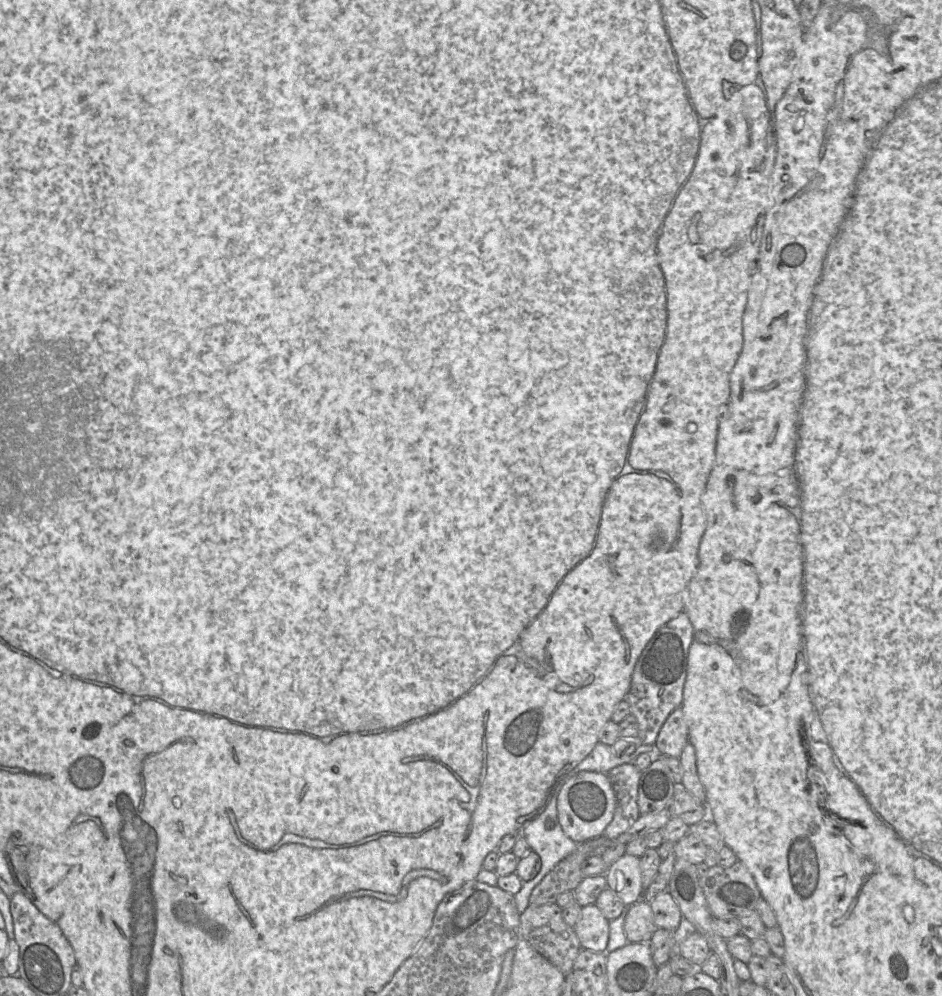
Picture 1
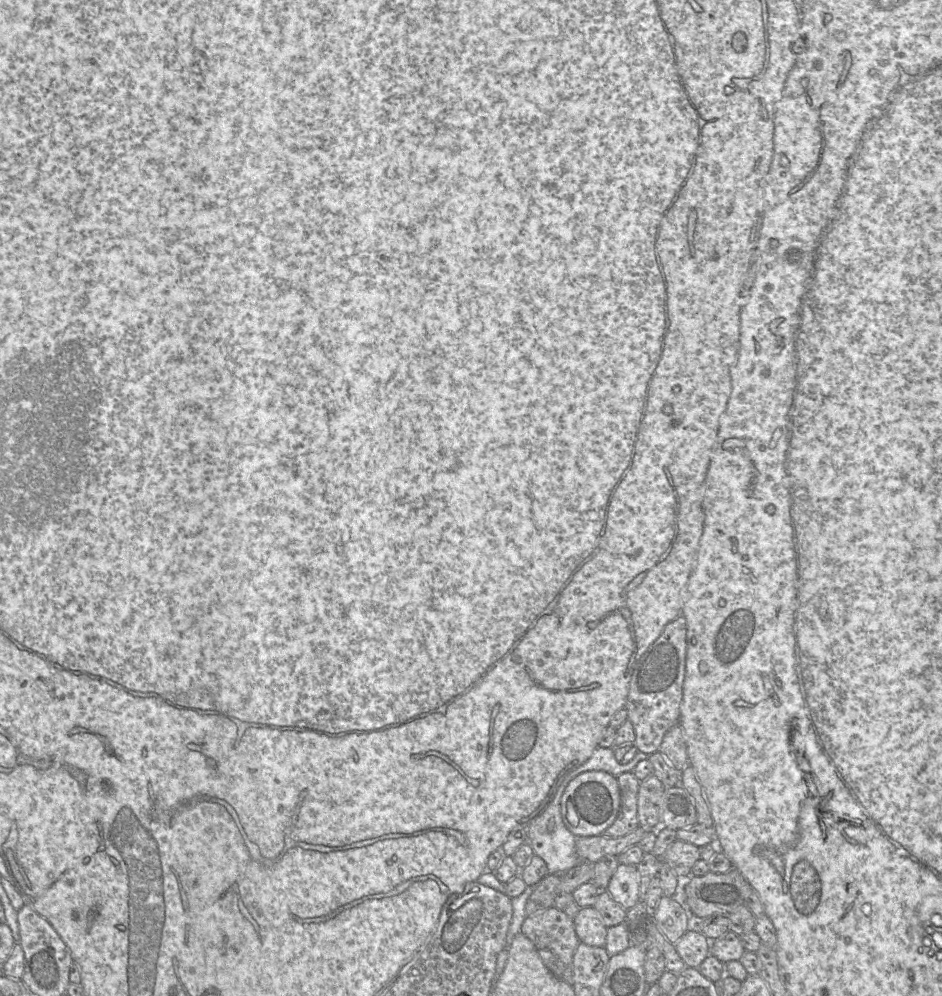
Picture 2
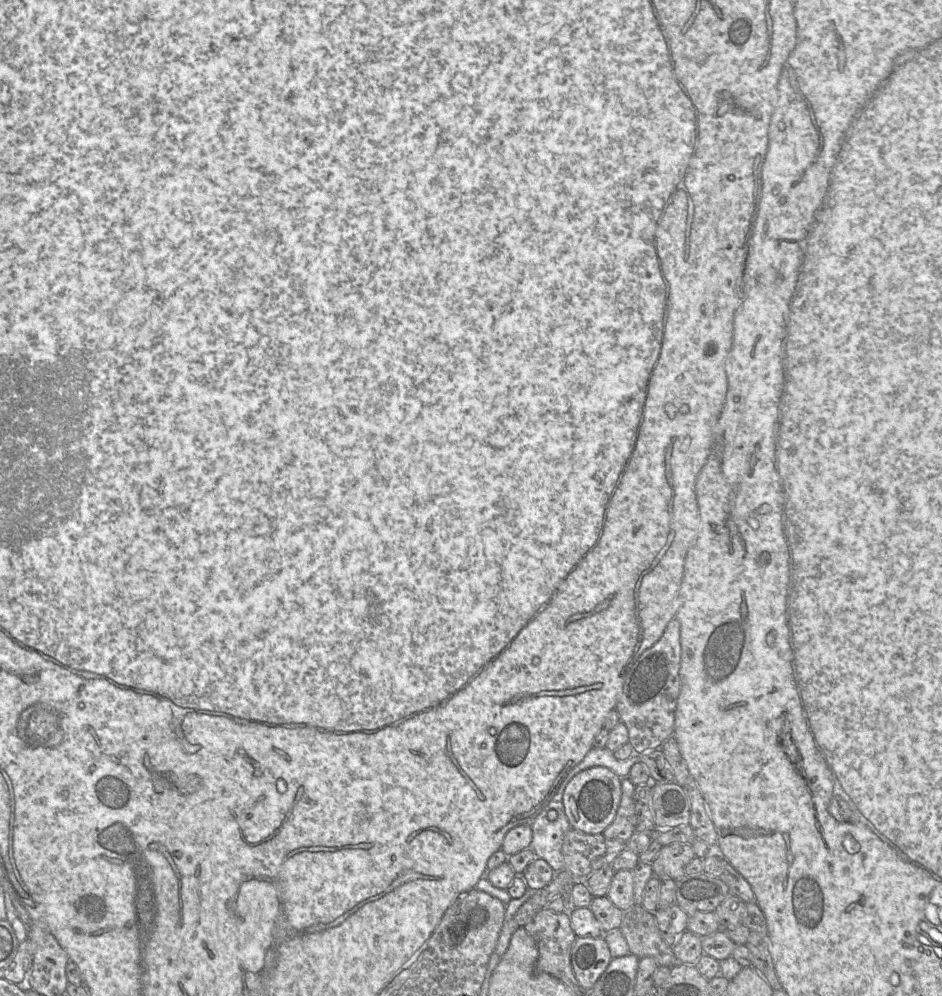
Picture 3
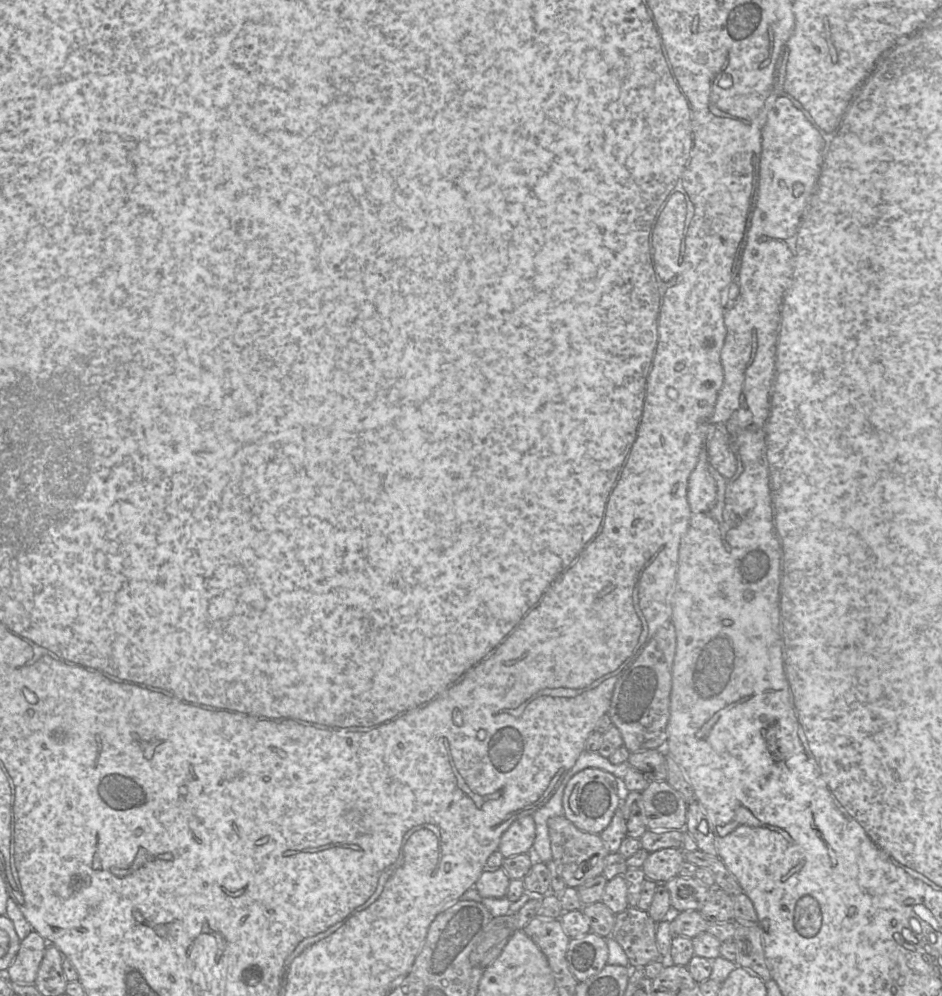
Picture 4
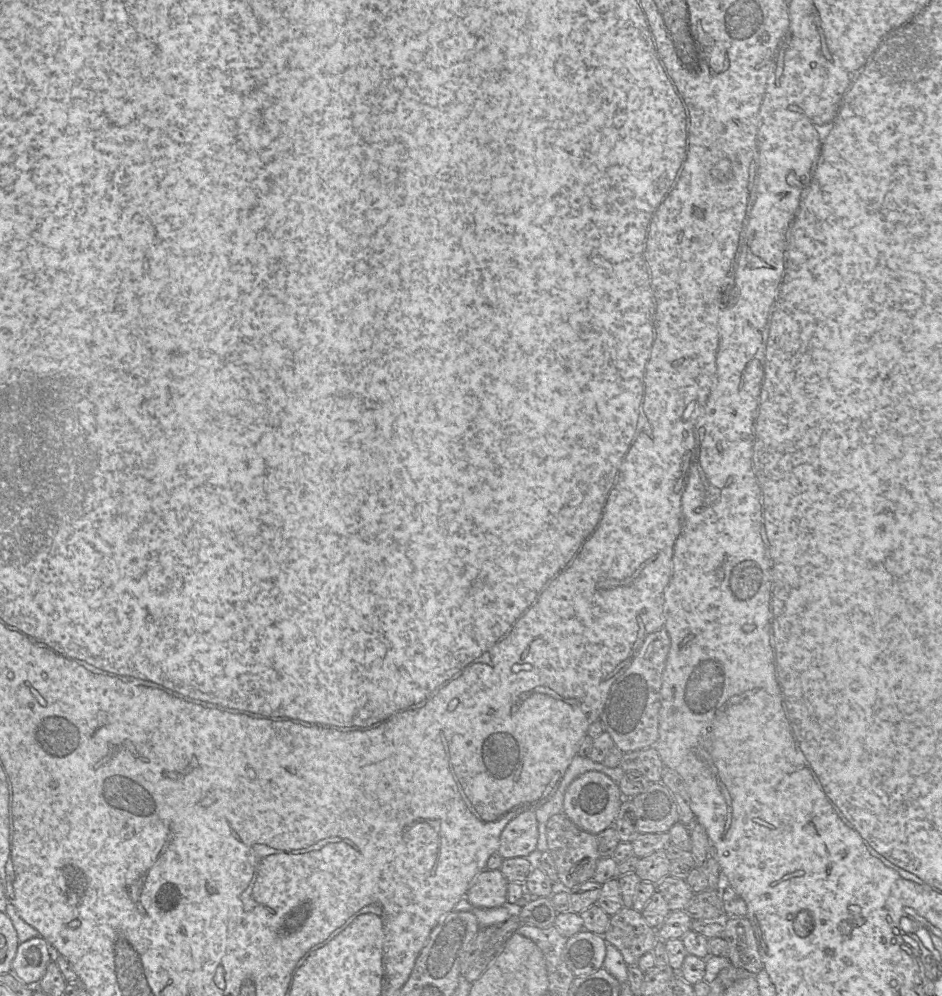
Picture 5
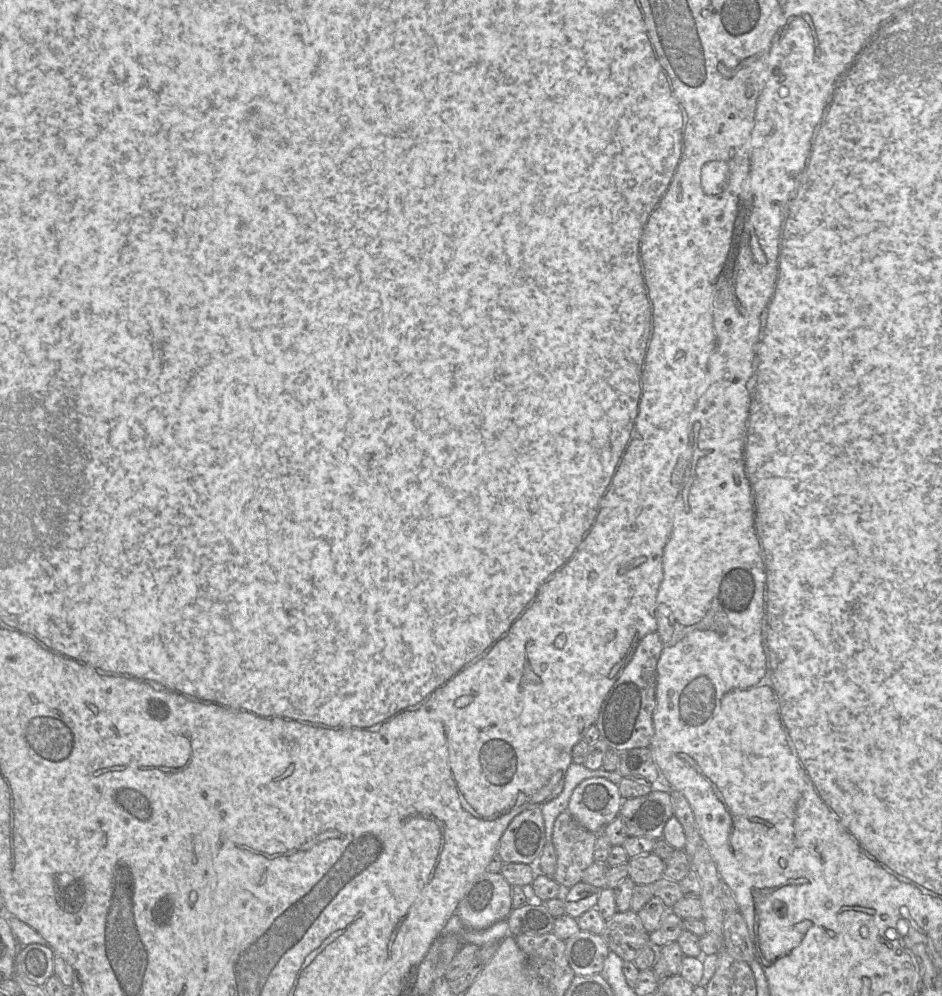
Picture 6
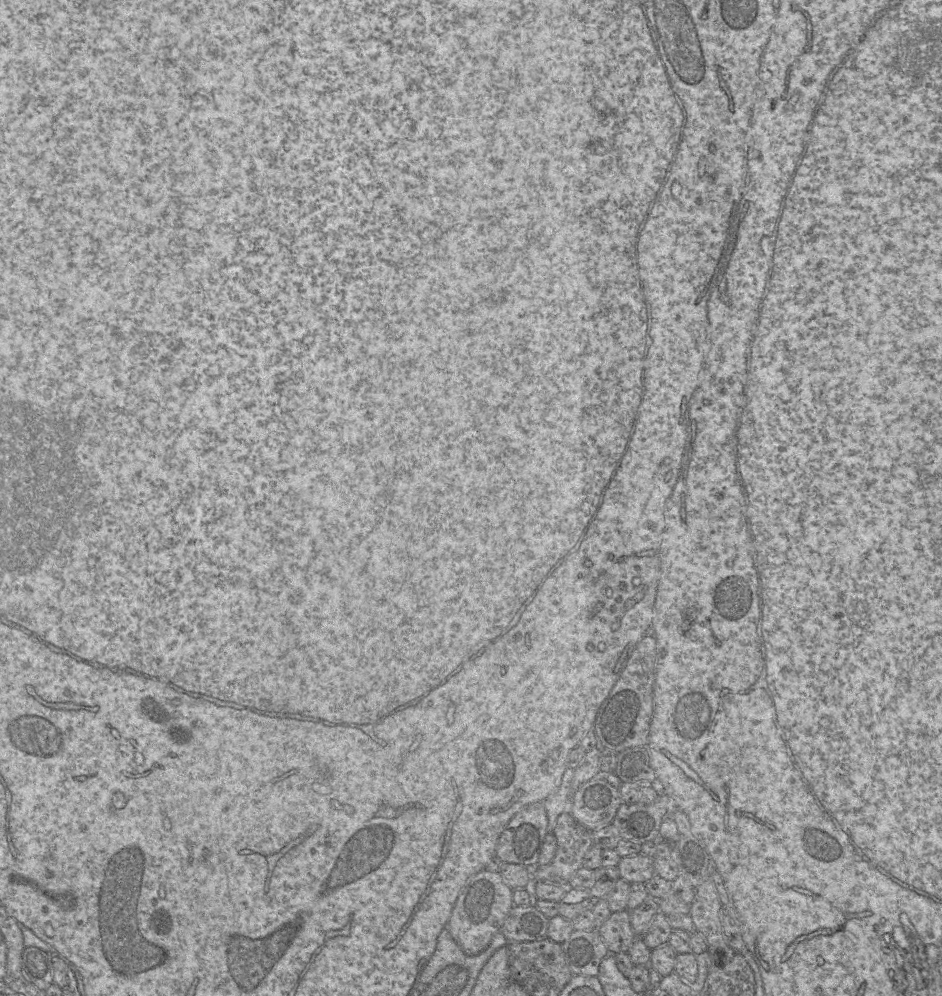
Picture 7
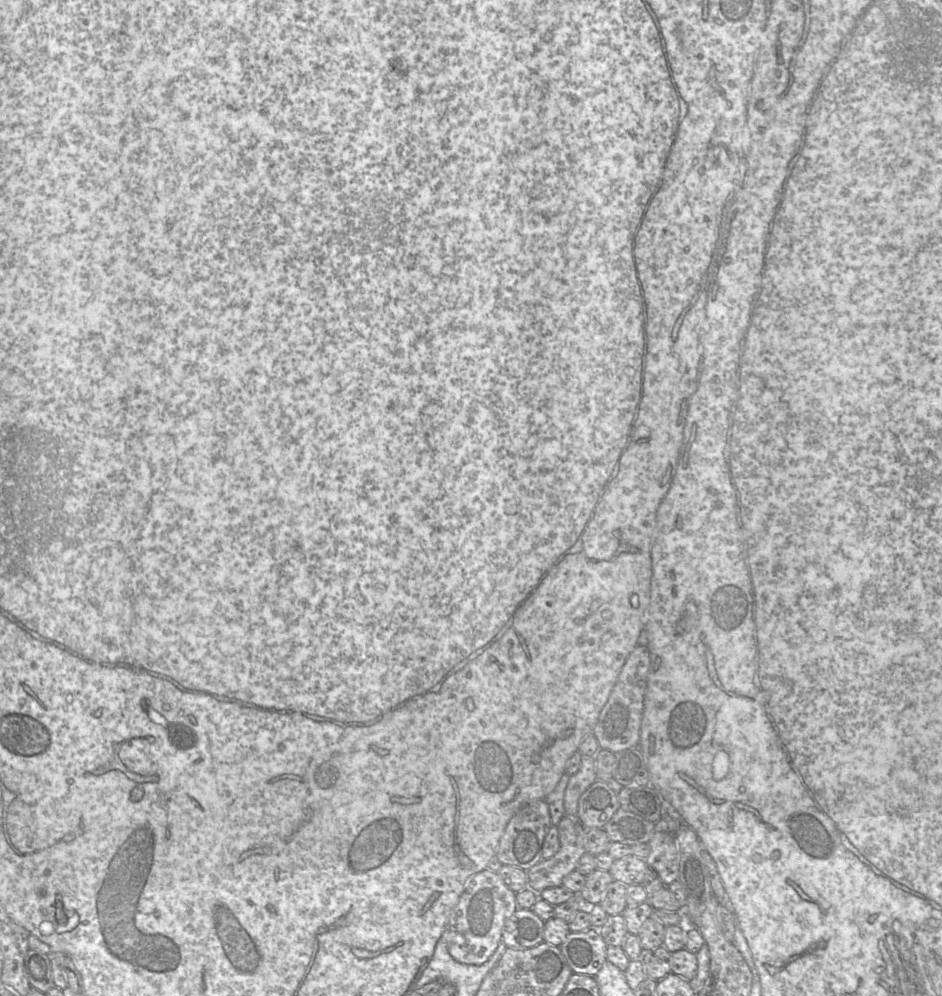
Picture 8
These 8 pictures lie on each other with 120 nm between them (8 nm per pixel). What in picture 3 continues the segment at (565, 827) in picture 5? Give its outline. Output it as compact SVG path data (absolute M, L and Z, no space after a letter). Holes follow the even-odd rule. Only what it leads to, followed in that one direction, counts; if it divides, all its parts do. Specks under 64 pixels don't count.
M570 829L563 839L564 869L574 878L587 879L626 849L626 842L607 839L603 833L587 834Z

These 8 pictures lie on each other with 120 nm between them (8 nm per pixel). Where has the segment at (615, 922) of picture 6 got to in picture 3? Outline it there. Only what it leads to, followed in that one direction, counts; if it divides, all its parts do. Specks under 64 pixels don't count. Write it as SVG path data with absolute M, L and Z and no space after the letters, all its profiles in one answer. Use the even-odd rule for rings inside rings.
M634 904L623 910L619 929L627 941L630 953L639 959L652 957L658 966L667 967L679 963L672 947L662 938L655 913L642 905Z

